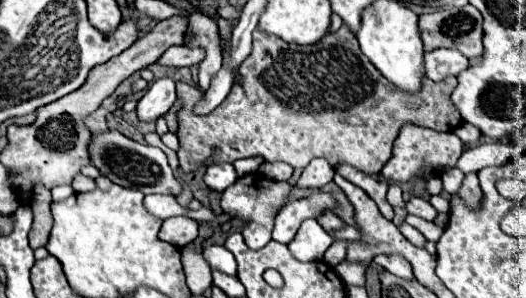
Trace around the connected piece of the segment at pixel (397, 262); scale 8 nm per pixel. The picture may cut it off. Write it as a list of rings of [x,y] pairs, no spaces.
[[[377,255],[373,259],[379,267],[383,267],[385,271],[393,273],[393,275],[399,275],[403,279],[413,279],[413,271],[411,271],[411,265],[401,257],[401,255]]]

